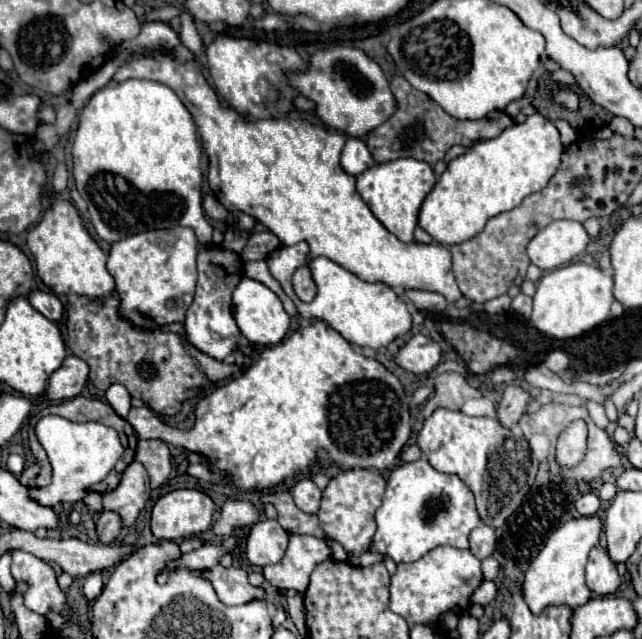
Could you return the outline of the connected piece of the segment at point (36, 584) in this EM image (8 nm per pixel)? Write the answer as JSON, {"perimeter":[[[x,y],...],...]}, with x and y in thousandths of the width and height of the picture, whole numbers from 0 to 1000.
{"perimeter":[[[19,861],[19,901],[47,917],[37,930],[44,955],[69,964],[75,958],[93,961],[103,951],[103,930],[93,923],[84,889],[75,879],[37,861]]]}

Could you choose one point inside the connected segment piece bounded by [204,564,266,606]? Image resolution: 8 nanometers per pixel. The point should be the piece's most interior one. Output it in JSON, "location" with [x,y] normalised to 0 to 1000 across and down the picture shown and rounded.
{"location":[361,917]}

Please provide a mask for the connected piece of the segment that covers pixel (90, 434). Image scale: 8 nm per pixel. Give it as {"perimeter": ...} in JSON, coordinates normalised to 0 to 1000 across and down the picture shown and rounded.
{"perimeter":[[[69,651],[56,664],[56,682],[69,698],[81,731],[81,757],[50,764],[50,779],[69,792],[90,786],[128,786],[140,773],[140,761],[159,754],[192,710],[184,676],[156,660],[112,660],[93,651]]]}

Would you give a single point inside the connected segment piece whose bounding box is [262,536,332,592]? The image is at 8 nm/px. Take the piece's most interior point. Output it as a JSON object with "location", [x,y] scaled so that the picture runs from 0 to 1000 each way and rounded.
{"location":[474,865]}

